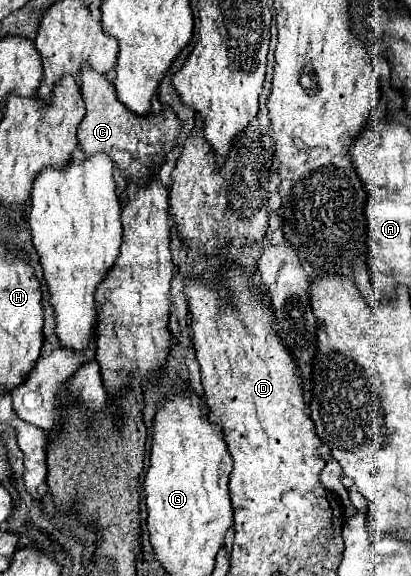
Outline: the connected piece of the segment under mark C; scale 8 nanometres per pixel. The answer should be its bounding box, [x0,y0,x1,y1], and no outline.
[78,67,182,185]

